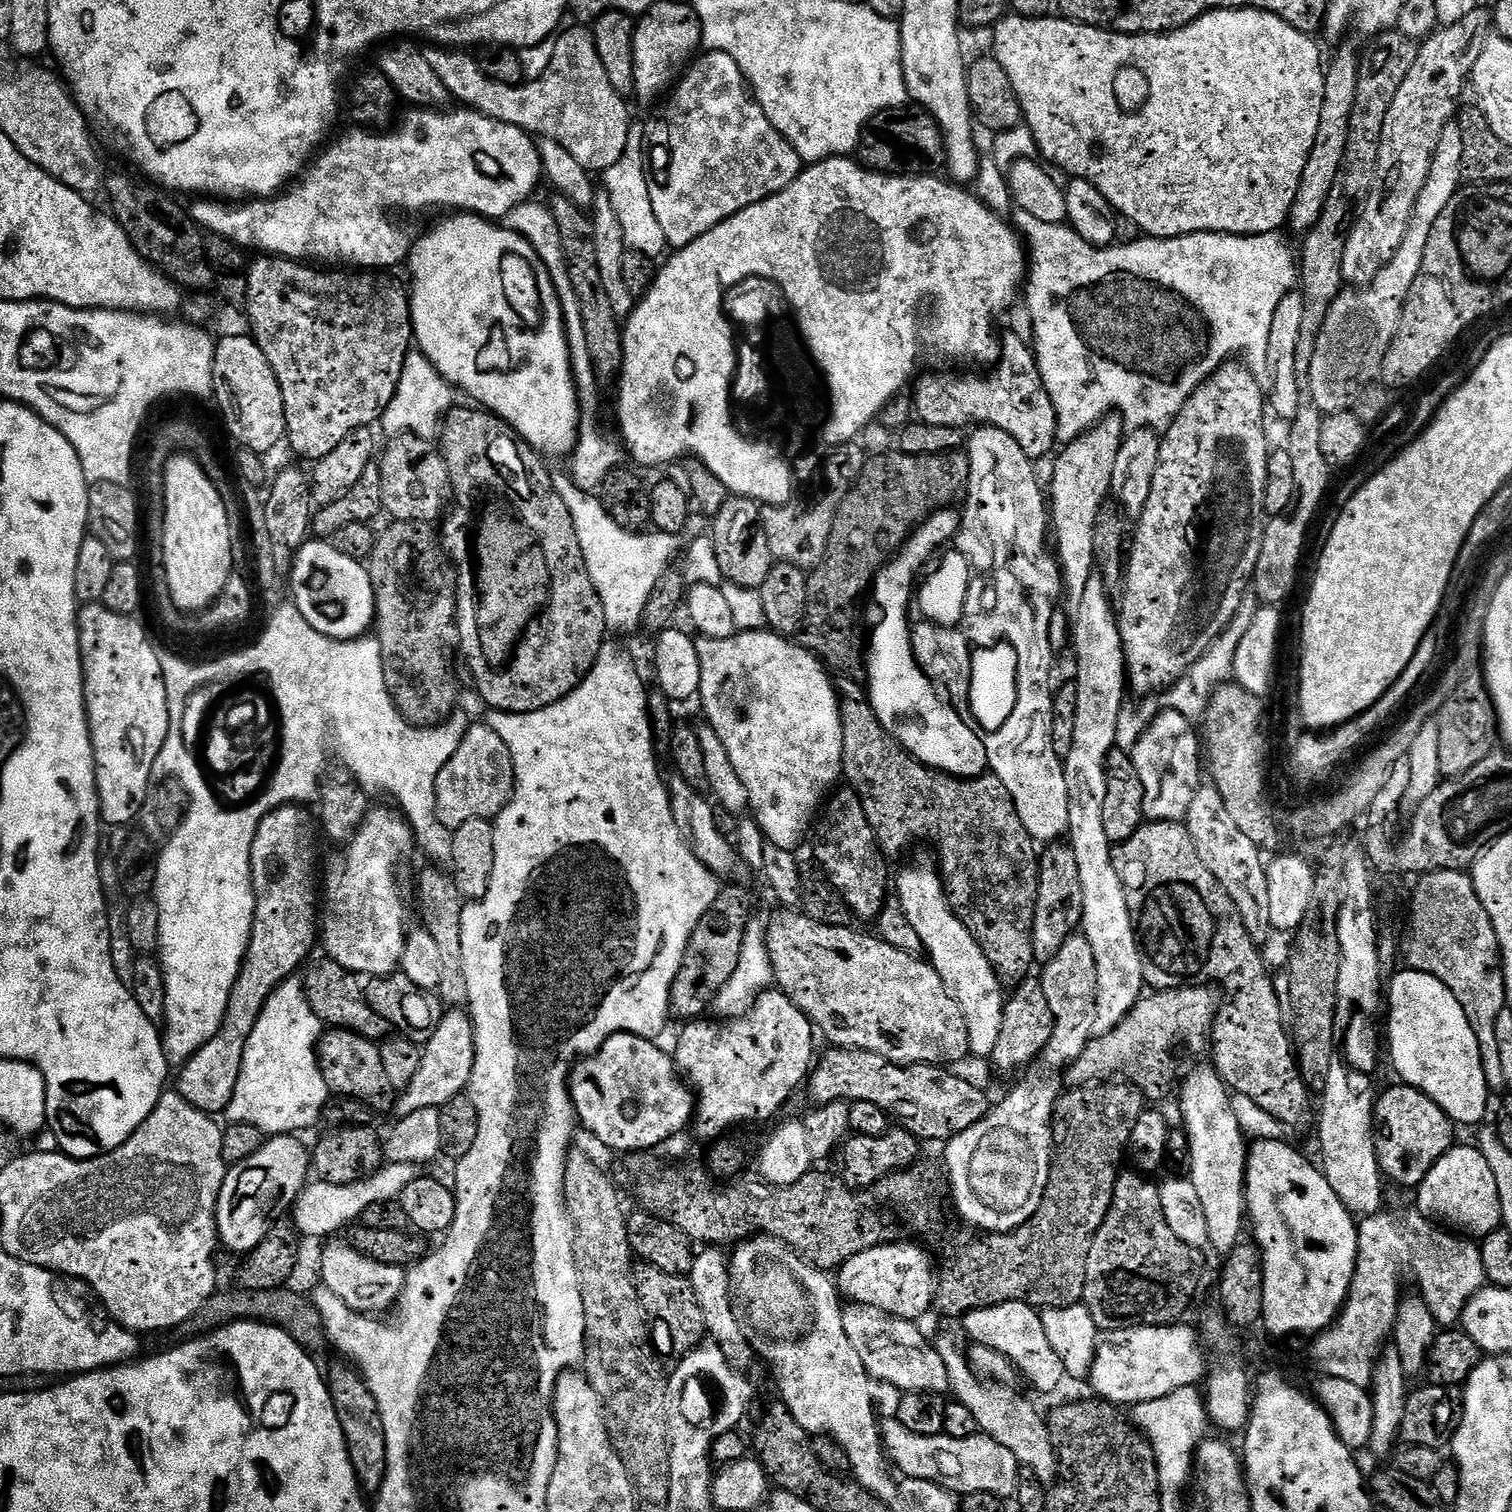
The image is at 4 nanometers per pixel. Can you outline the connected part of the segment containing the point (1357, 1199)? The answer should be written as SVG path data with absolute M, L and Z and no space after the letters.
M1337 1058L1330 1066L1330 1074L1326 1076L1326 1086L1322 1093L1324 1101L1318 1104L1320 1156L1324 1159L1322 1171L1330 1186L1334 1186L1334 1194L1338 1194L1340 1201L1356 1218L1375 1216L1385 1207L1385 1181L1376 1153L1374 1131L1378 1088L1372 1083L1373 1077L1358 1074L1358 1070Z

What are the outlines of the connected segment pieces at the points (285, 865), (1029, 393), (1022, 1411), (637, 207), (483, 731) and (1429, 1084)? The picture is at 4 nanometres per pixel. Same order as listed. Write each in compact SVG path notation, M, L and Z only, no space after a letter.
M285 806L271 812L264 821L258 826L256 837L254 838L254 846L252 847L252 889L256 891L256 909L254 910L254 922L252 923L252 937L248 943L248 949L244 955L244 961L240 967L238 978L234 982L234 990L230 990L230 1002L226 1006L226 1014L222 1018L222 1026L218 1030L218 1034L214 1034L214 1038L210 1038L210 1042L206 1042L206 1046L202 1046L197 1050L195 1056L191 1060L187 1060L179 1069L180 1085L178 1091L182 1098L186 1098L186 1102L190 1102L190 1106L194 1106L199 1112L207 1112L209 1114L223 1113L225 1108L230 1106L231 1100L234 1098L235 1087L238 1083L239 1075L242 1074L243 1055L246 1051L246 1044L250 1039L250 1034L254 1031L254 1026L258 1023L259 1015L262 1014L263 1007L266 1006L267 999L274 994L275 990L284 980L289 977L295 977L300 971L300 963L307 958L312 952L312 947L318 944L318 868L316 872L316 832L318 836L318 824L312 816L300 806Z
M1003 333L1002 343L1000 345L1000 360L991 369L992 372L983 380L980 376L928 376L920 384L920 389L916 392L916 412L919 423L929 424L930 426L948 426L950 428L958 428L961 430L967 429L967 424L971 426L987 426L989 428L997 428L998 430L1006 430L1006 434L1010 434L1010 438L1014 438L1014 442L1018 442L1018 446L1022 446L1022 450L1026 455L1033 458L1044 456L1052 447L1057 447L1058 441L1056 438L1056 411L1054 410L1054 402L1050 402L1050 394L1046 390L1046 386L1042 382L1042 374L1036 365L1036 353L1020 336L1015 336L1014 333Z
M940 1344L939 1351L941 1358L951 1366L951 1391L956 1392L955 1399L959 1403L966 1406L966 1410L970 1410L970 1414L974 1414L974 1418L978 1422L980 1432L990 1437L994 1442L998 1442L1002 1446L1006 1446L1006 1450L1010 1450L1010 1454L1014 1454L1014 1458L1027 1471L1032 1470L1033 1474L1045 1484L1050 1486L1054 1484L1059 1477L1059 1457L1055 1444L1052 1443L1052 1436L1048 1432L1048 1421L1040 1412L1027 1400L1024 1396L1019 1396L1014 1392L1014 1388L1005 1386L999 1382L985 1382L971 1367L956 1364L956 1348L952 1344Z
M631 121L628 127L627 148L623 151L622 158L602 174L602 186L610 196L614 212L622 225L627 249L657 259L663 251L665 253L667 244L662 226L659 225L650 203L646 143L647 125L643 121Z
M487 723L469 727L460 747L438 774L436 786L437 816L444 827L454 830L471 820L495 821L516 790L516 775L506 742Z
M1409 967L1403 971L1393 978L1388 988L1388 1000L1386 996L1386 1050L1392 1054L1393 1070L1404 1079L1401 1081L1407 1087L1417 1088L1426 1094L1457 1125L1483 1125L1490 1089L1486 1070L1482 1070L1482 1050L1478 1046L1478 1038L1474 1038L1470 1018L1466 1018L1466 1010L1462 1010L1462 1002L1458 1002L1458 998L1454 998L1454 994L1450 994L1448 987L1438 982L1438 978Z

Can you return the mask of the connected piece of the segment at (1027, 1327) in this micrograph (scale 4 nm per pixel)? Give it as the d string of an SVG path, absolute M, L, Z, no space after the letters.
M1006 1302L998 1306L990 1306L982 1310L974 1310L963 1317L962 1324L968 1331L972 1344L981 1344L994 1350L1012 1363L1013 1369L1020 1372L1040 1392L1052 1392L1063 1380L1066 1380L1062 1358L1050 1344L1046 1330L1042 1326L1040 1312L1031 1304Z

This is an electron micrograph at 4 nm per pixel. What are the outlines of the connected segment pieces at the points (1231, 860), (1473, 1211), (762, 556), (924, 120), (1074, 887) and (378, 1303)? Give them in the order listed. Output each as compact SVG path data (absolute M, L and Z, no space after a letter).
M1203 785L1196 792L1185 823L1202 862L1226 890L1229 899L1238 906L1248 936L1258 946L1264 946L1272 932L1268 873L1260 849L1235 825L1222 796L1211 785Z
M1453 1146L1415 1189L1415 1211L1437 1226L1468 1238L1485 1238L1501 1227L1498 1186L1479 1147Z
M732 496L724 508L714 517L712 536L714 554L723 579L740 588L760 589L774 567L770 542L764 529L764 513L761 505L744 496Z
M919 106L891 108L888 112L880 112L865 126L860 136L858 160L869 172L881 172L883 176L930 176L939 173L946 164L944 134L936 119Z
M1052 842L1039 853L1040 881L1038 902L1032 931L1032 945L1036 960L1047 962L1054 958L1071 936L1077 935L1083 922L1083 894L1081 875L1074 850L1068 842Z
M351 1243L332 1244L320 1256L320 1280L329 1287L334 1294L338 1294L348 1307L352 1307L358 1313L384 1314L399 1301L404 1291L405 1269L394 1264L383 1264L358 1249Z

